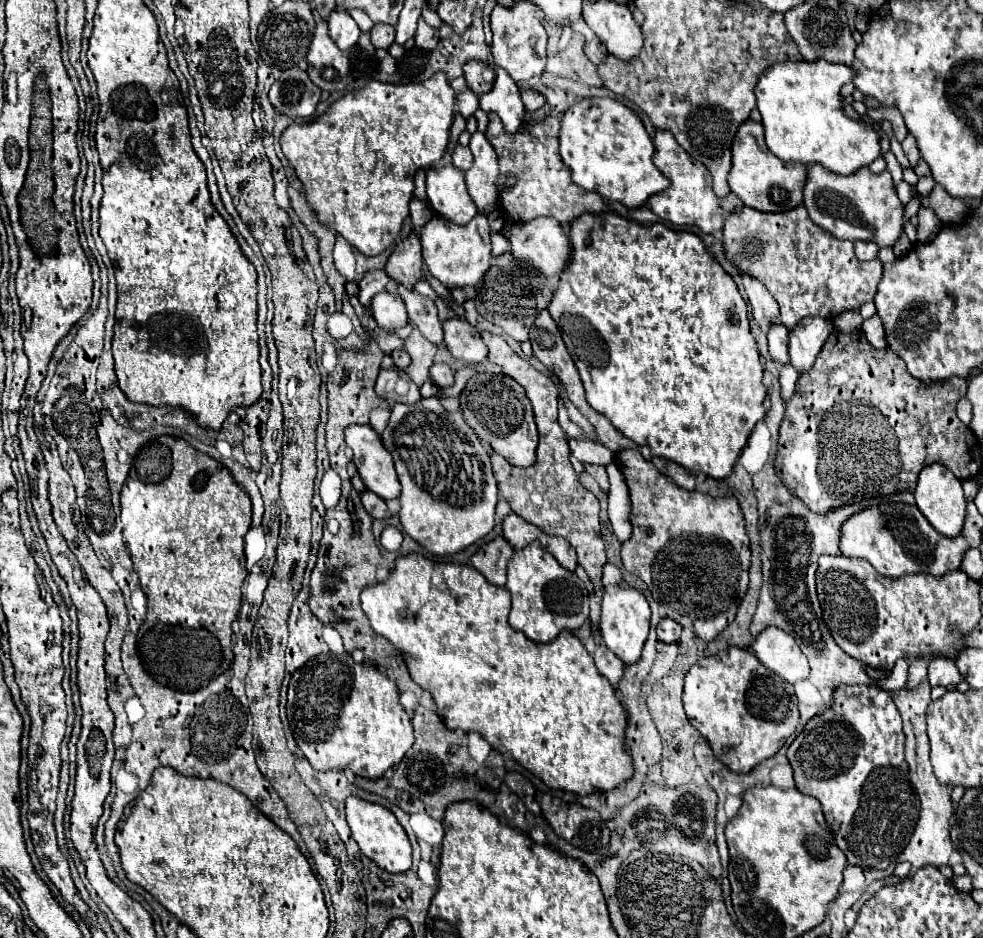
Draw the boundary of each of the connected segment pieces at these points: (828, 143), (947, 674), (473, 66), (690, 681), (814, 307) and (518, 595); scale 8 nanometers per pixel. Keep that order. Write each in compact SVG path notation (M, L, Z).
M822 58L816 62L774 64L764 72L756 86L758 110L766 130L766 144L780 160L822 164L836 174L854 174L872 164L882 152L878 132L860 120L844 114L840 88L850 82L854 72L848 66L832 64Z
M934 656L928 664L928 682L930 686L948 686L948 684L960 684L962 674L958 672L952 658Z
M472 60L470 64L464 64L464 78L466 78L468 88L480 96L480 94L490 92L494 78L496 78L496 72L490 64Z
M736 646L702 658L688 670L684 684L684 710L690 724L710 742L710 748L714 750L718 760L738 774L750 772L762 760L774 756L800 722L798 700L792 684L762 666L762 662L750 650Z
M798 206L794 210L782 214L766 214L752 208L742 208L740 212L724 214L724 248L728 258L736 264L738 270L746 268L752 276L758 276L762 284L770 290L774 300L780 306L780 322L786 328L794 328L798 320L806 316L824 316L832 320L840 312L858 310L862 304L872 302L878 292L878 282L882 278L882 262L860 262L854 256L852 242L842 242L834 238L830 232L814 224L806 212L806 208Z
M536 540L512 554L506 588L512 594L510 626L524 632L534 642L552 642L562 630L574 632L588 618L588 590L584 582L574 572L562 568Z

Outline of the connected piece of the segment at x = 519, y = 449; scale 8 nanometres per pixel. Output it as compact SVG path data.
M476 374L462 390L460 406L464 420L474 428L474 432L510 464L526 468L536 462L538 430L534 424L530 400L516 380L504 374Z

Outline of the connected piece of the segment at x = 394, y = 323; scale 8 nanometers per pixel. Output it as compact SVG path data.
M380 292L372 298L372 316L384 330L396 330L408 324L406 306L398 292Z

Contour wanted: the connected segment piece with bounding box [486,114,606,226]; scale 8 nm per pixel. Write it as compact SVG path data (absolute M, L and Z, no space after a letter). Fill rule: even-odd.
M490 114L490 126L486 138L494 144L500 164L500 210L510 222L528 222L540 216L552 216L560 224L570 226L582 214L606 212L606 202L594 192L578 188L570 180L570 168L560 158L558 152L558 130L560 122L548 116L540 124L524 124L518 134L506 134L502 122L496 114ZM516 174L518 182L512 190L504 188L504 178Z

